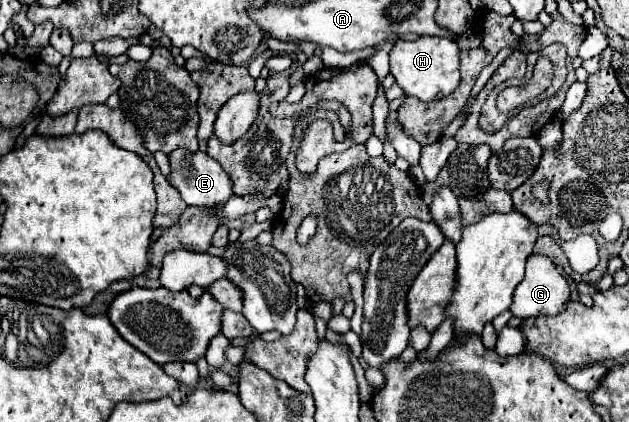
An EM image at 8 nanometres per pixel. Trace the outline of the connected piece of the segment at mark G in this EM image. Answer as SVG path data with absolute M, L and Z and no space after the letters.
M533 253L527 257L525 277L513 293L513 305L509 311L513 313L513 317L519 317L519 319L537 317L537 315L557 315L563 309L565 301L569 301L569 293L571 289L567 279L557 271L557 267L549 261L549 257Z

